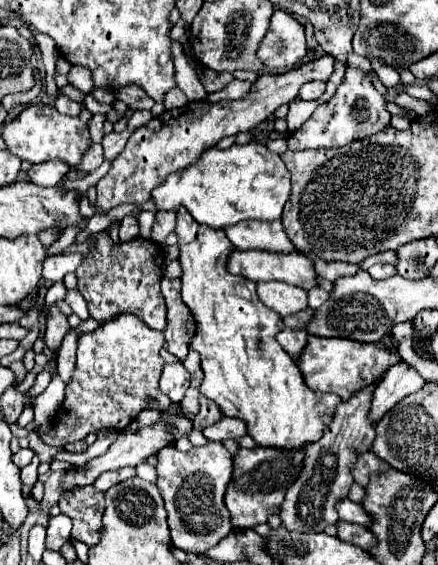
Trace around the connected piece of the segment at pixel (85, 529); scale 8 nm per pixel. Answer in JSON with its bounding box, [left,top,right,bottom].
[59,488,105,546]

